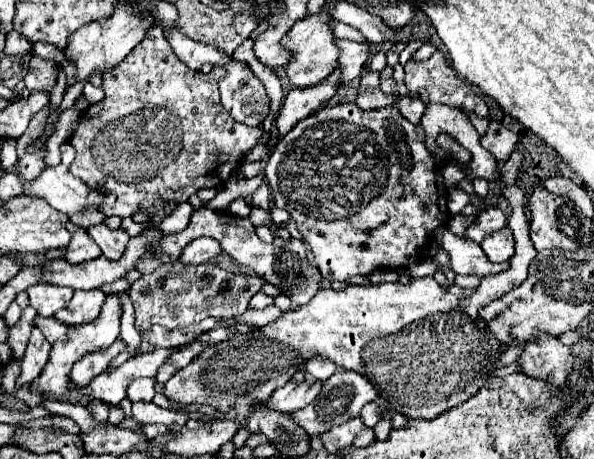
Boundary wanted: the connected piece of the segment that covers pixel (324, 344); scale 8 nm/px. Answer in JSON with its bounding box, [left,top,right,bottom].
[163,102,537,418]

